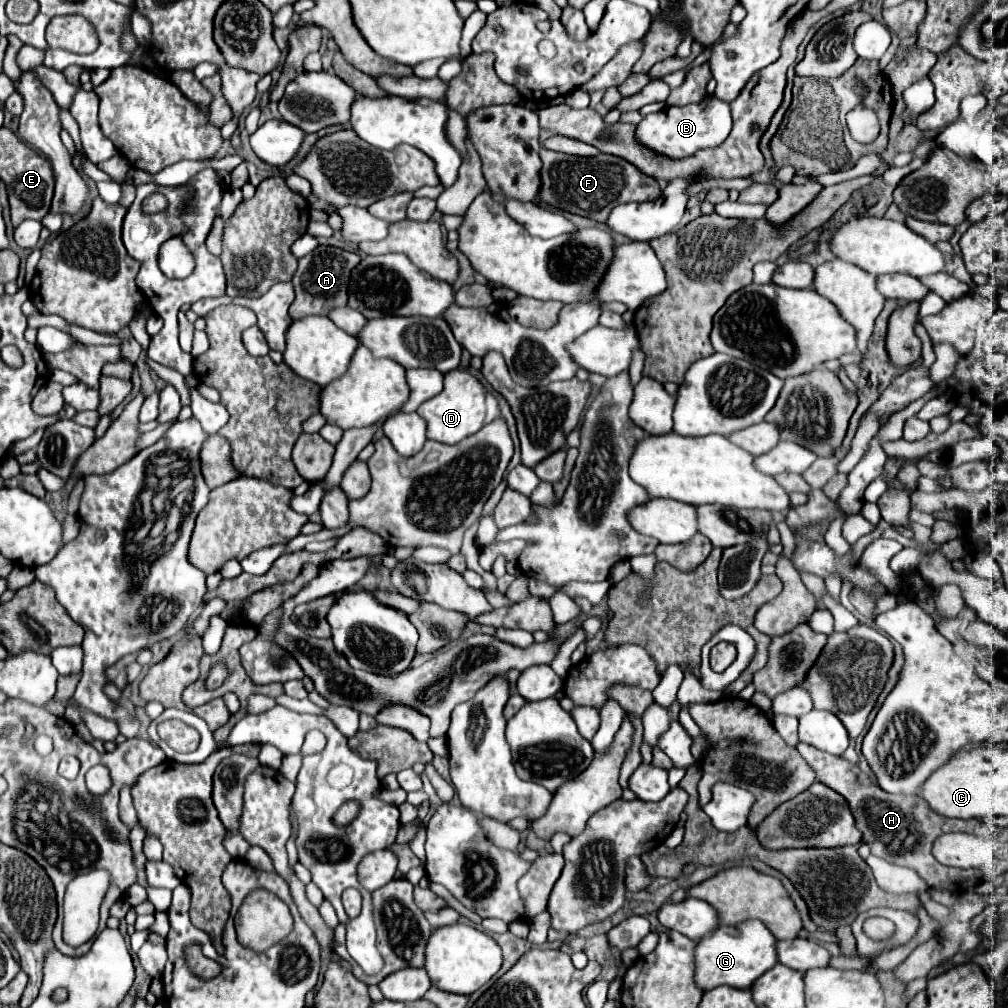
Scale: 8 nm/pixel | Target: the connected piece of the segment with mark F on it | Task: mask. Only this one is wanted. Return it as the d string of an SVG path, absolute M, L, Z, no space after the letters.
M542 148L542 192L540 200L560 210L604 222L610 210L626 202L646 202L660 196L660 186L654 178L642 174L634 164L612 154L598 154L592 158L580 158L560 154Z

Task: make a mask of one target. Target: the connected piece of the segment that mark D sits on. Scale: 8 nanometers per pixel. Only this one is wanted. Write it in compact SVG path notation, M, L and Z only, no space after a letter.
M456 368L454 372L444 374L444 390L432 400L420 404L418 414L428 422L428 440L458 444L466 436L472 436L486 424L490 424L490 420L498 418L500 410L496 398L482 386L480 380L476 380L470 372Z

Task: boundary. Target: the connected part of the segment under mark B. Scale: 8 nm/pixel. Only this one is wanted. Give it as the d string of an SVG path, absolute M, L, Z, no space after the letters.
M708 96L700 104L688 104L682 108L668 106L660 112L644 116L642 122L636 124L634 138L636 138L636 144L640 144L656 154L680 160L680 158L692 156L700 148L714 148L714 146L722 144L726 140L726 136L730 134L730 130L732 130L730 104Z

